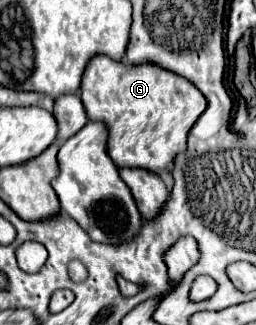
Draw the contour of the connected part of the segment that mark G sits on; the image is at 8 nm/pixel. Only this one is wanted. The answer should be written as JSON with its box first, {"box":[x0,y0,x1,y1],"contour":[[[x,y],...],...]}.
{"box":[81,56,207,170],"contour":[[[93,56],[87,62],[87,68],[81,78],[81,100],[89,114],[89,120],[105,122],[109,130],[107,138],[107,154],[117,166],[127,168],[147,168],[147,170],[165,170],[171,166],[177,152],[185,150],[187,132],[197,122],[197,118],[203,114],[207,102],[205,96],[183,76],[177,76],[171,70],[165,70],[157,64],[143,62],[137,66],[129,66],[123,62],[117,62],[107,56]]]}

